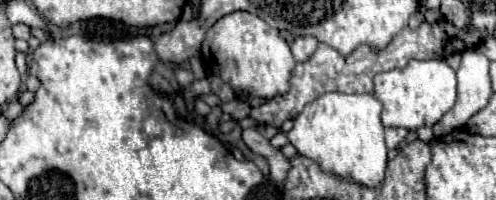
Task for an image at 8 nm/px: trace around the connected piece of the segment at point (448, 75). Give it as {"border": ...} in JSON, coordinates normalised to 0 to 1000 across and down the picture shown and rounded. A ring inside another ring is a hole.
{"border":[[[827,300],[810,350],[754,390],[754,480],[774,520],[770,620],[819,650],[875,630],[919,510],[919,360],[895,300]]]}

